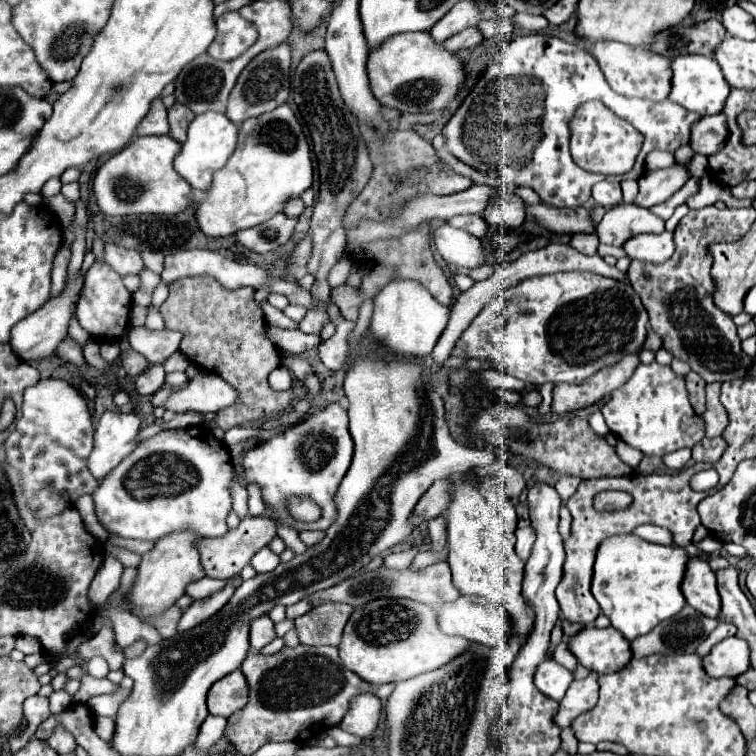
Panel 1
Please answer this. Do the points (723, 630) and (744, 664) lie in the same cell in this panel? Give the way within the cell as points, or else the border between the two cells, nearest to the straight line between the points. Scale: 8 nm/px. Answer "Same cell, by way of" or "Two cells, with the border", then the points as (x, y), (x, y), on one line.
Two cells, with the border (703, 658), (711, 652), (711, 649), (713, 649), (715, 645), (718, 645), (721, 641), (724, 641), (726, 638), (736, 636)

